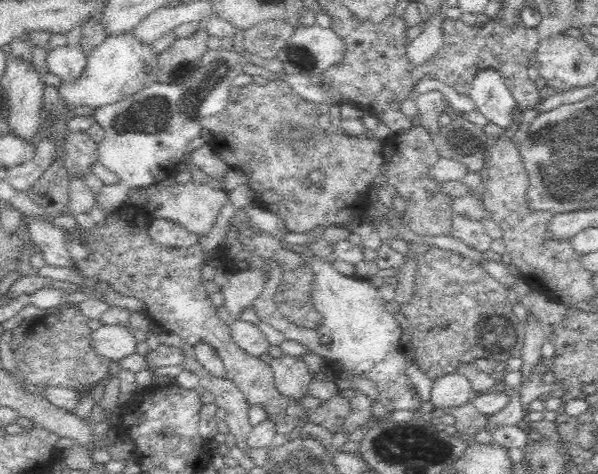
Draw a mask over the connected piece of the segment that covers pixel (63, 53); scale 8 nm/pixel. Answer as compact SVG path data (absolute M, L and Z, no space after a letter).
M79 44L75 46L62 46L46 55L48 69L66 84L73 84L81 79L84 73L88 55L86 55Z

